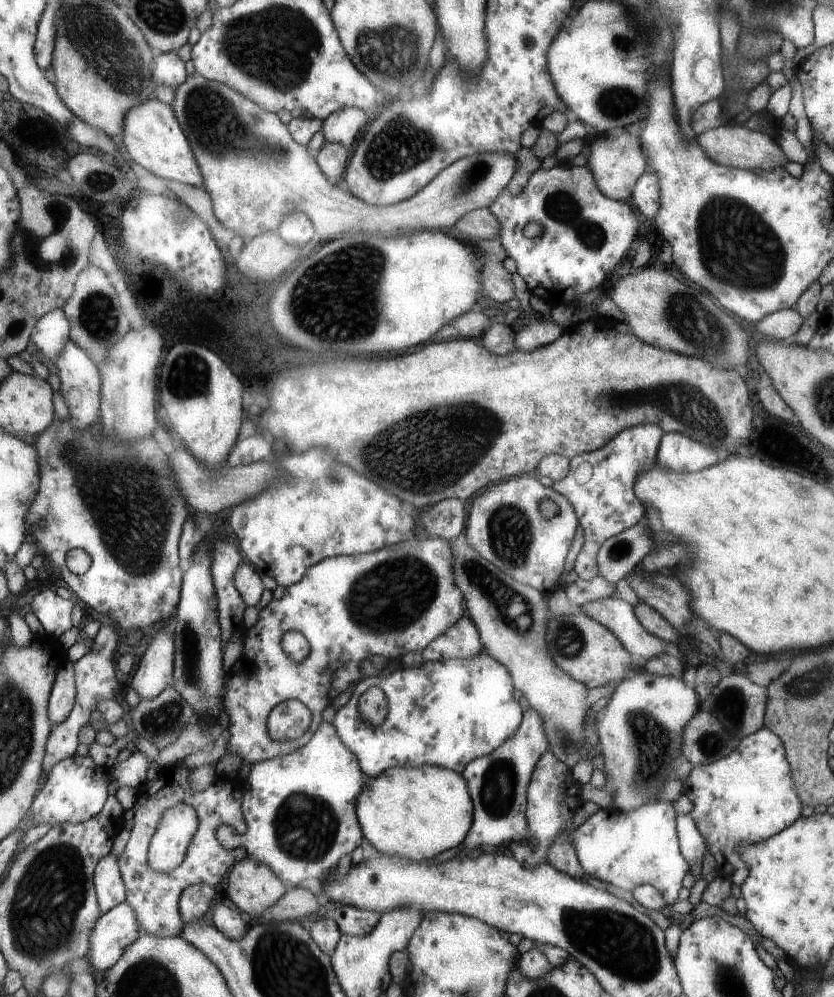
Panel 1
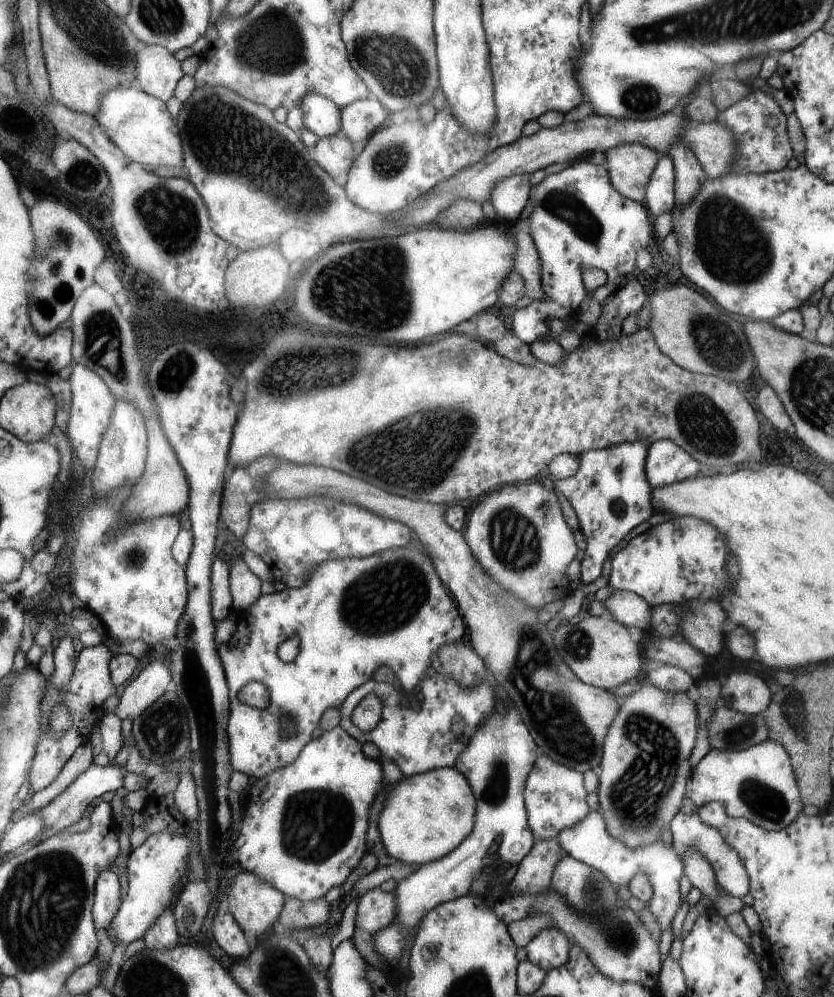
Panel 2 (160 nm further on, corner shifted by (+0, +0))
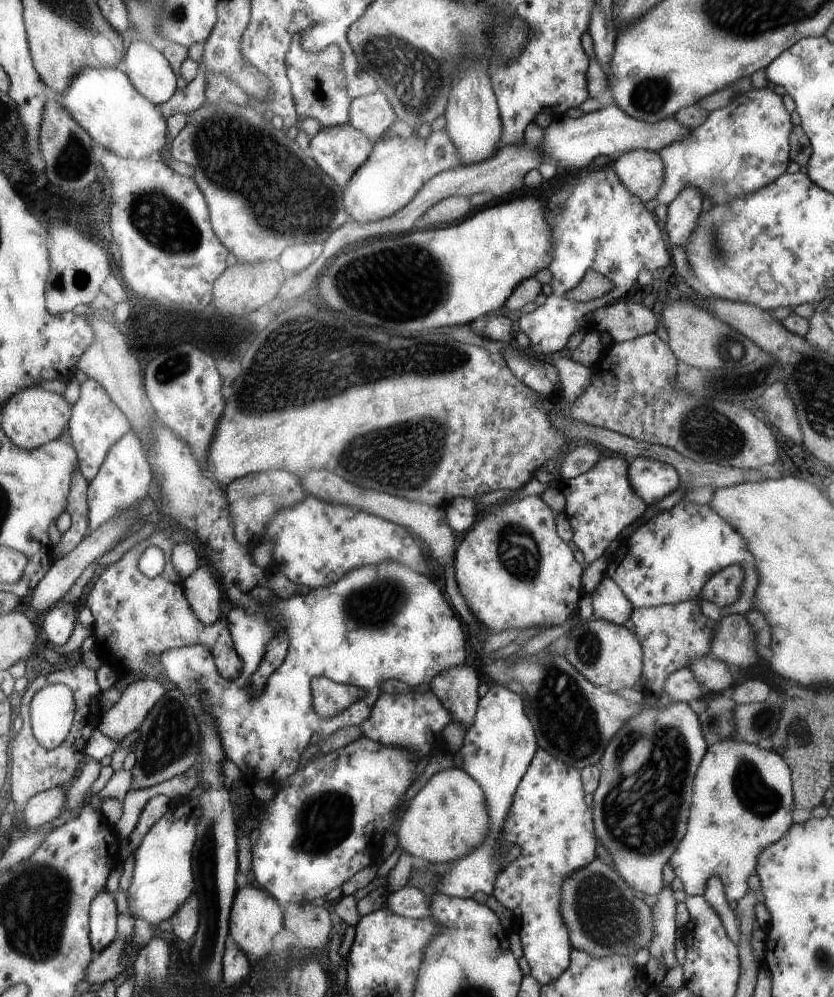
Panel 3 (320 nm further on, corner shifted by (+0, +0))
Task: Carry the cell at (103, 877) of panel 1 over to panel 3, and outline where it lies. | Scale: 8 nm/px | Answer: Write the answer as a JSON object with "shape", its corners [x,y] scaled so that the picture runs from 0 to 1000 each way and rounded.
{"shape":[[[124,894],[112,904],[108,917],[108,940],[115,957],[126,953],[140,940],[140,907]]]}

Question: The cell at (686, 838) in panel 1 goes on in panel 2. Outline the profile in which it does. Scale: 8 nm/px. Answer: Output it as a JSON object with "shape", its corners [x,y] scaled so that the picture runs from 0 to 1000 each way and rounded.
{"shape":[[[824,852],[819,865],[820,878],[826,882],[827,888],[836,891],[841,898],[848,899],[855,907],[861,897],[856,875],[849,863],[832,852]]]}

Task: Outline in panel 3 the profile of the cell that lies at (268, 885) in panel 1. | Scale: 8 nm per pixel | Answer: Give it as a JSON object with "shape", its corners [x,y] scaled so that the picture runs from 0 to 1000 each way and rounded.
{"shape":[[[302,888],[284,894],[276,921],[276,937],[301,962],[318,961],[327,953],[327,941],[339,933],[341,915],[335,904],[321,894]]]}

